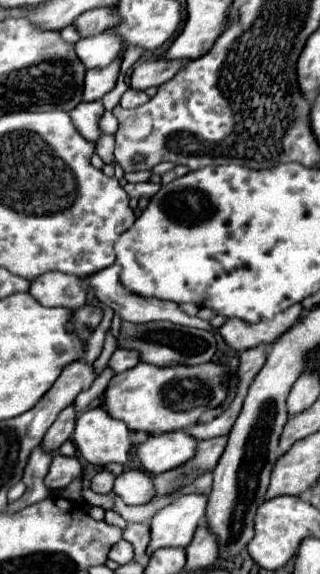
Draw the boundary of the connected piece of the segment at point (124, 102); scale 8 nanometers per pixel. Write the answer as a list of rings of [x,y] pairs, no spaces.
[[[128,89],[122,99],[120,99],[120,105],[122,107],[138,107],[142,103],[146,103],[150,97],[144,93],[144,91],[136,91],[136,89]]]

